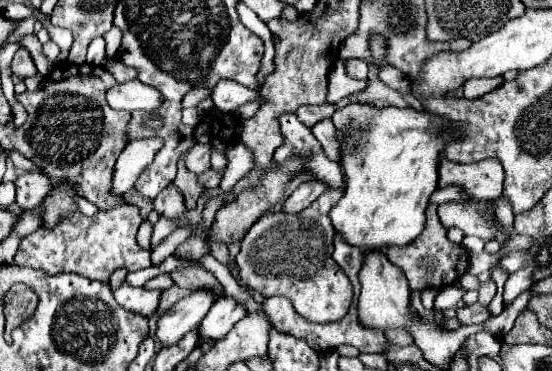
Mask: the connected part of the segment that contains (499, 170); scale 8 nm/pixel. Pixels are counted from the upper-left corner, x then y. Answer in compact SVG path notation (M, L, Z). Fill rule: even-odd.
M447 158L439 162L439 188L459 186L473 200L497 200L503 190L503 166L495 158L473 164L457 164Z

